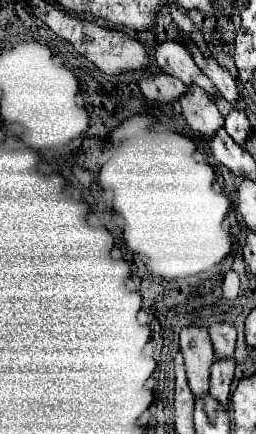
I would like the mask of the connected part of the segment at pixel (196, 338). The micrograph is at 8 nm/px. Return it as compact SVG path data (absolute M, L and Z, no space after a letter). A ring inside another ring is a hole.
M189 326L181 332L181 352L185 360L185 372L195 396L209 394L209 374L215 362L213 346L207 328Z

